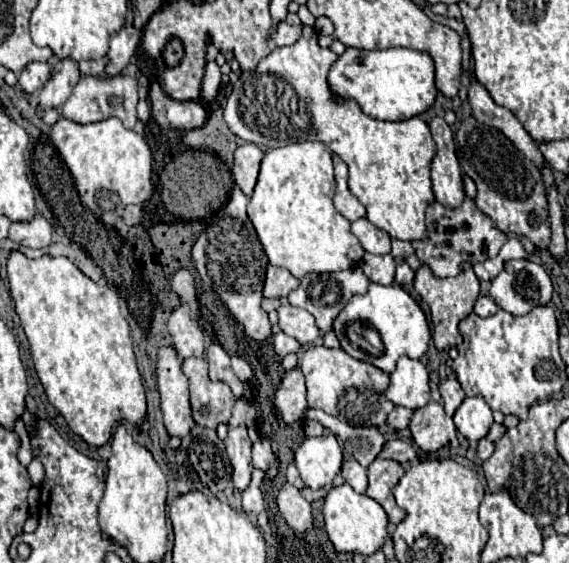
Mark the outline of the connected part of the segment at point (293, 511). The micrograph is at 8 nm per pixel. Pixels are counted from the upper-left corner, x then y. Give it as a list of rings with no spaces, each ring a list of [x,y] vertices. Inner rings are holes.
[[[285,483],[281,487],[281,491],[277,493],[277,507],[293,531],[301,533],[313,527],[311,505],[301,497],[301,493],[293,485]]]

